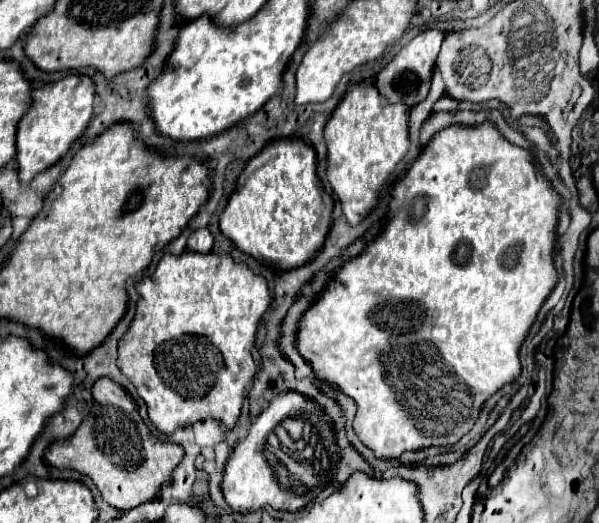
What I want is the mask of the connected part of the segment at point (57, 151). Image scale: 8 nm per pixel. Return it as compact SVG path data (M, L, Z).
M76 74L32 90L32 106L16 126L16 160L20 182L28 184L38 172L50 168L68 152L72 142L86 130L92 118L94 98L94 82L88 76Z

